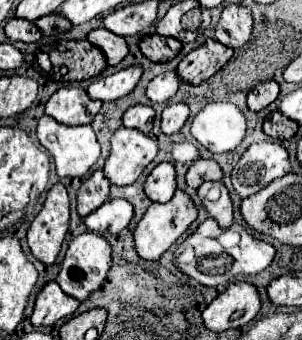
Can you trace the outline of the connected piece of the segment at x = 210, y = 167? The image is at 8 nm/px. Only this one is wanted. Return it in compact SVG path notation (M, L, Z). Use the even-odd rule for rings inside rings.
M200 158L190 166L190 170L186 174L186 184L190 188L198 188L206 180L222 180L222 178L224 178L224 174L222 174L216 160L202 160Z

